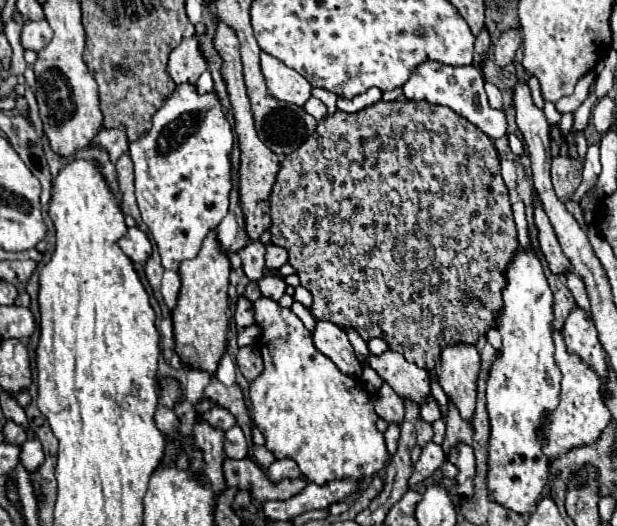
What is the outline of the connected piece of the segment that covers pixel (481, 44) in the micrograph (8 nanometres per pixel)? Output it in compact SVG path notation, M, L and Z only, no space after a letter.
M485 30L485 32L481 32L481 34L477 36L477 40L475 40L475 64L477 64L477 66L485 60L487 52L489 52L489 46L491 46L491 42L489 42L489 34L487 34L487 30Z

